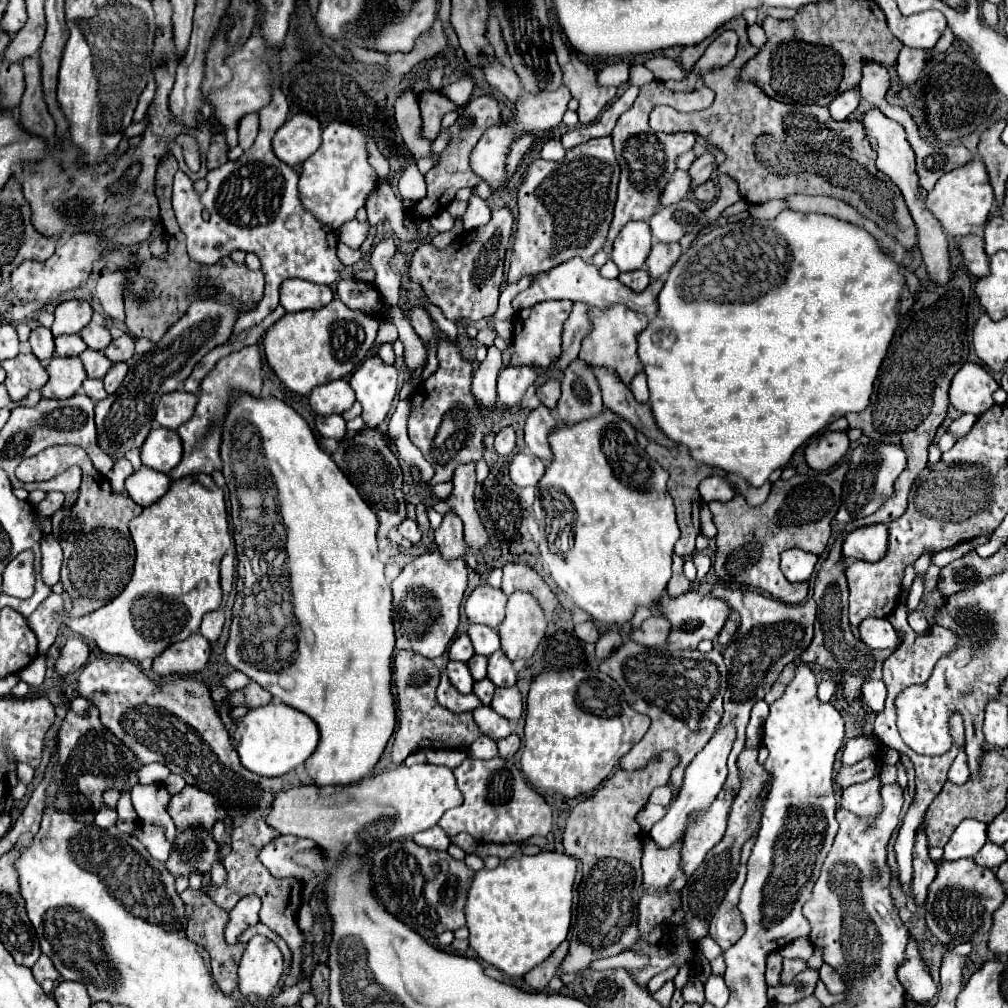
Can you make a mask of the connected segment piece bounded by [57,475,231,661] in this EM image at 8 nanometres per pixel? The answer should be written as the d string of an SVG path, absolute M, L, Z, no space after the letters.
M211 475L177 479L159 501L145 507L129 523L129 529L137 559L133 577L123 593L91 615L71 617L61 611L57 619L73 633L95 641L107 655L143 661L147 657L153 659L171 643L199 633L201 617L221 605L219 563L231 547L223 491Z

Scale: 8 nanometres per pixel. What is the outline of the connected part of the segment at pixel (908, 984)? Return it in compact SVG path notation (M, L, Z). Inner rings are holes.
M911 939L907 945L907 955L905 963L897 971L901 985L905 987L905 993L917 1003L917 1005L927 1005L929 999L935 997L937 987L933 983L933 977L927 971L925 961L919 955L917 943Z

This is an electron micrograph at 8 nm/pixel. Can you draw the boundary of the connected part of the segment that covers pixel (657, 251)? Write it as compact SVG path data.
M655 243L645 261L645 269L651 275L651 279L659 279L661 275L665 275L669 267L673 267L673 263L679 259L679 255L679 243Z

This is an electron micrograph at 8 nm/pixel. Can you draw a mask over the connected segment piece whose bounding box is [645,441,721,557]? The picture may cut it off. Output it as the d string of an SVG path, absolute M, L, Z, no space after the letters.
M649 443L647 445L647 455L651 459L655 459L667 473L669 473L669 481L667 481L667 489L675 501L675 509L677 509L677 523L679 523L679 529L681 529L681 537L679 541L675 543L675 553L679 557L687 557L687 555L693 555L695 551L695 539L699 535L699 491L697 491L697 485L705 479L705 477L711 477L711 475L719 475L721 477L721 471L715 469L715 467L703 467L701 463L695 463L691 459L691 455L687 455L687 449L683 445L677 445L677 447L661 447L657 443Z

